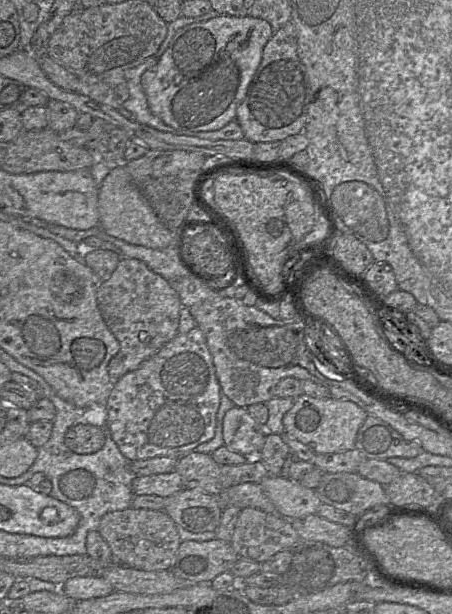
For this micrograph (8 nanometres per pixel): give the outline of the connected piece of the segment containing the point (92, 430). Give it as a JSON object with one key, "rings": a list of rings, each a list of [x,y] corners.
{"rings":[[[91,423],[72,425],[65,434],[65,444],[74,453],[93,454],[105,443],[105,427]]]}

